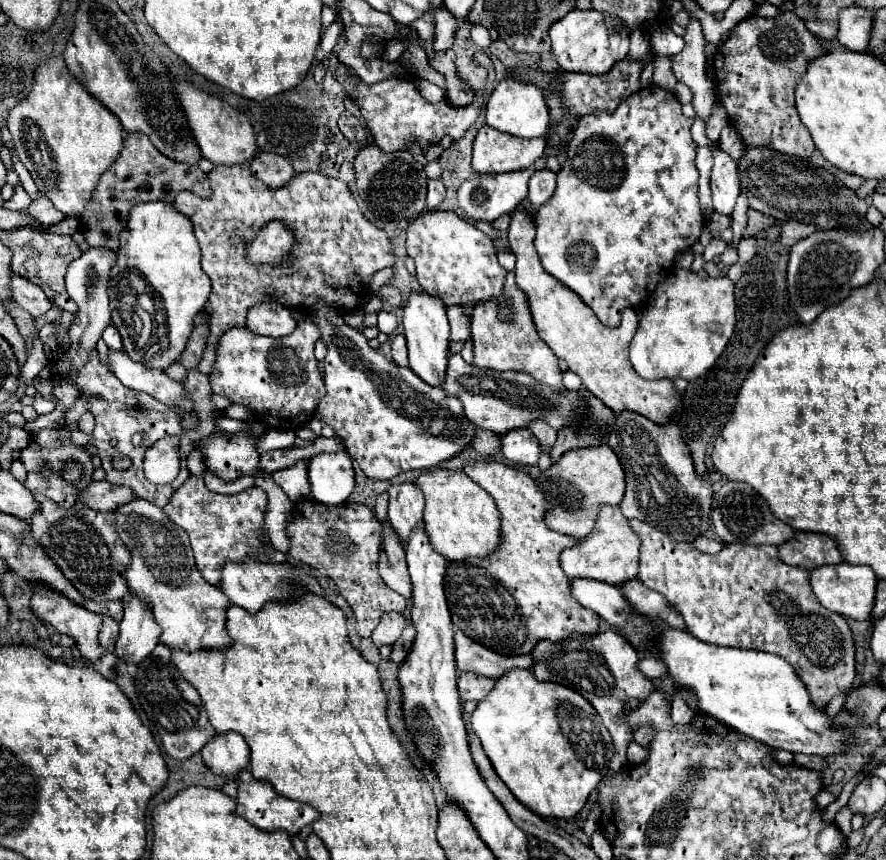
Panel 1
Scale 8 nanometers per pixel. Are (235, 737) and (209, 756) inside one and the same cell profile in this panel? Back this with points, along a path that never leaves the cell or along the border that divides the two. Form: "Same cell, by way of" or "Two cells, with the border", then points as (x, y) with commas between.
Same cell, by way of (234, 763), (208, 758)

